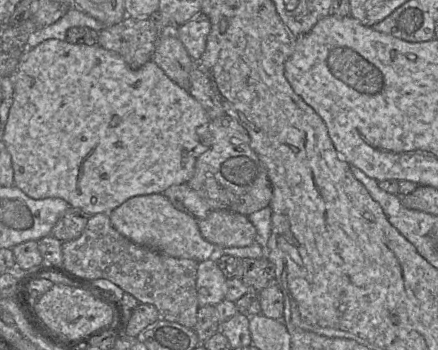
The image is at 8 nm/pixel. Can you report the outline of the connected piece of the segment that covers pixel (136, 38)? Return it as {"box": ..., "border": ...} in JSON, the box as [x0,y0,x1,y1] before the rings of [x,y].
{"box":[99,16,158,69],"border":[[[126,16],[121,22],[104,27],[99,32],[99,45],[119,54],[132,69],[138,69],[152,60],[158,31],[149,18],[132,18]]]}

